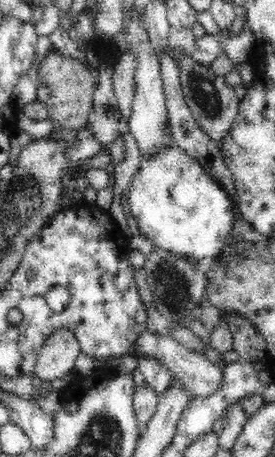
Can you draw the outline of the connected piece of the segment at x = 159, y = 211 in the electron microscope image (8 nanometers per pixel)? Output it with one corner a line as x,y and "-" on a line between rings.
170,144
155,155
141,153
140,170
130,181
127,195
139,231
151,240
153,249
169,250
206,264
222,252
231,235
234,202
226,189
177,145

